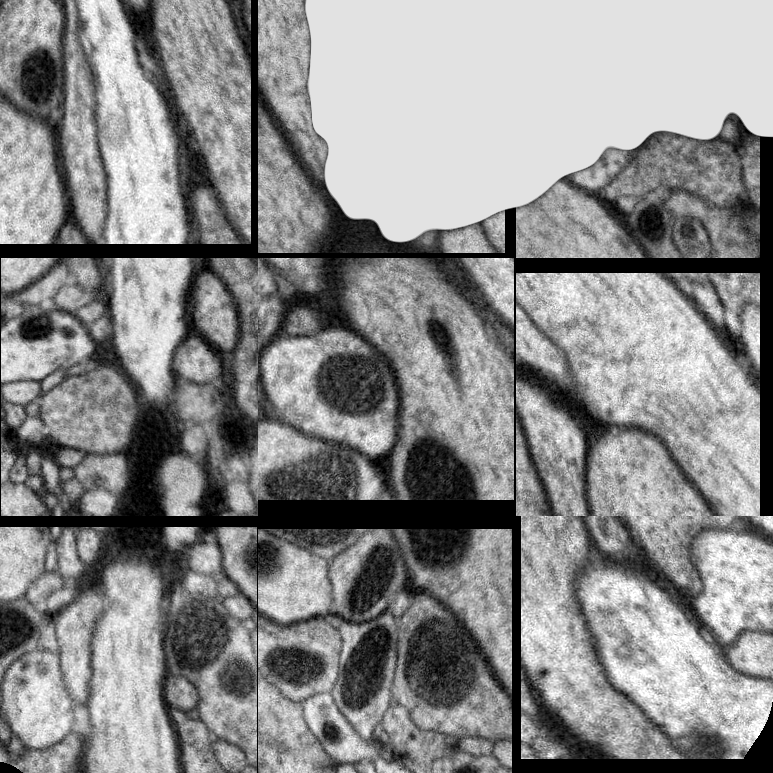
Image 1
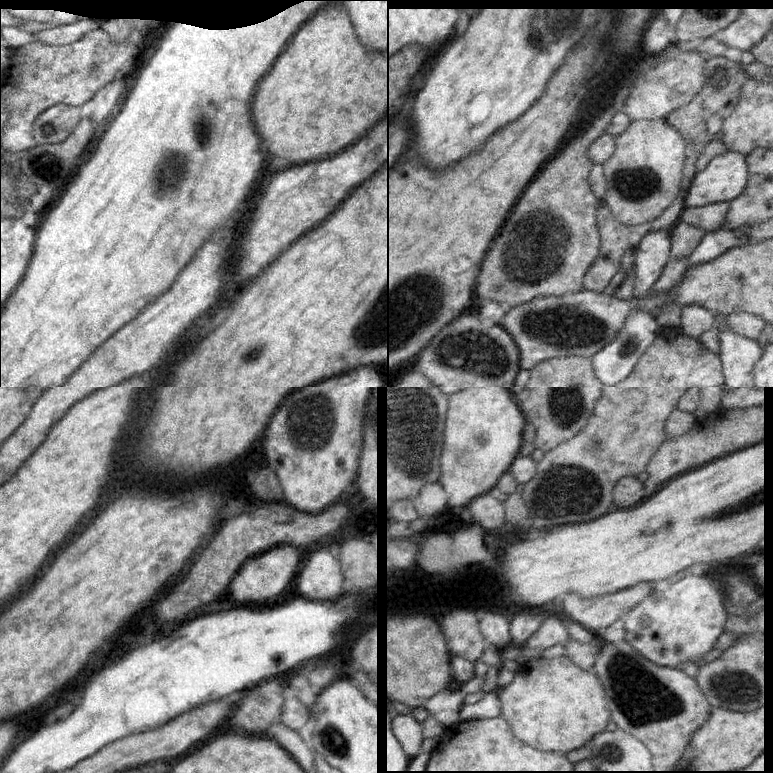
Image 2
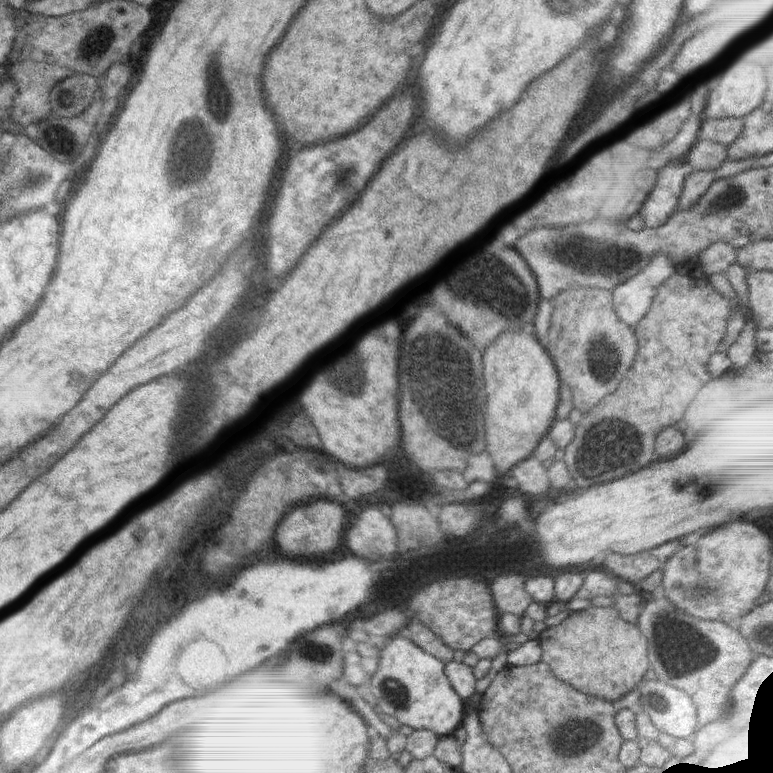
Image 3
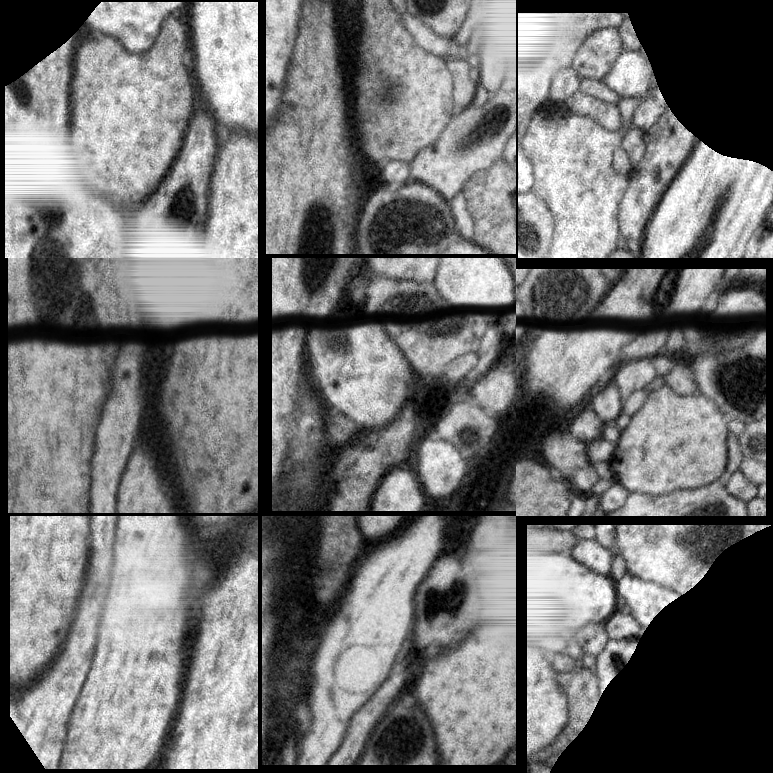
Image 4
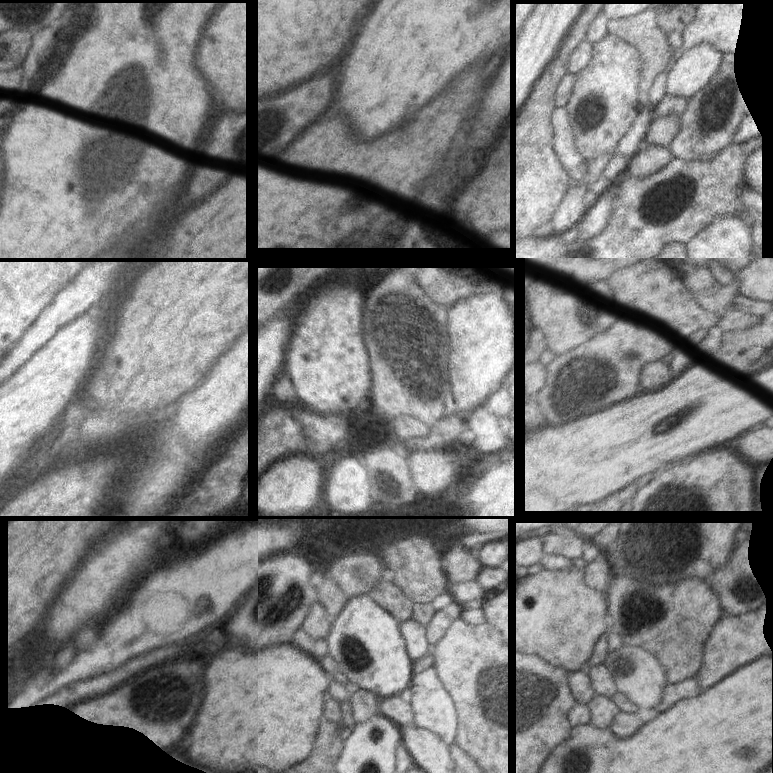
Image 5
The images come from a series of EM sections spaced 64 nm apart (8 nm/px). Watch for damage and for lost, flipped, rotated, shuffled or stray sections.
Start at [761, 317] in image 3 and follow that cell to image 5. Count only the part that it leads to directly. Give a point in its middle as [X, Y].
[765, 279]

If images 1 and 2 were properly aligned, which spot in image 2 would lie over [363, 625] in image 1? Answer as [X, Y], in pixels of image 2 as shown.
[518, 343]

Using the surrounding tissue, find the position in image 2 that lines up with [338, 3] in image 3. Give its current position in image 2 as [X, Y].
[325, 36]

